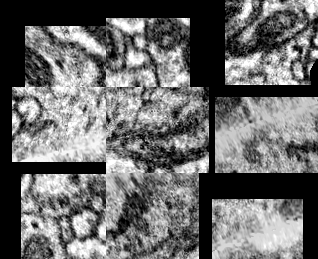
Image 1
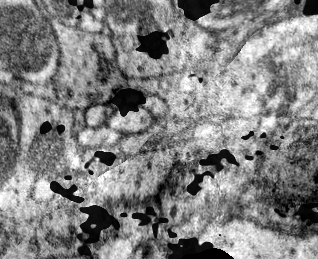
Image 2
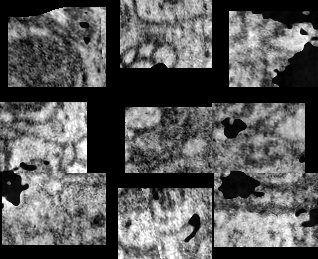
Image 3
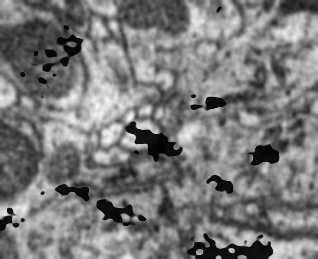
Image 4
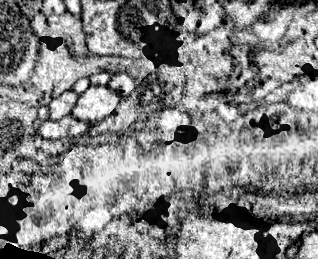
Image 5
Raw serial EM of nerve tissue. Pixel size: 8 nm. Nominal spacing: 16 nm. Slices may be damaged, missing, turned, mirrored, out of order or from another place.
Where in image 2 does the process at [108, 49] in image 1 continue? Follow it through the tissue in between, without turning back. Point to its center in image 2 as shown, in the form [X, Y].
[59, 1]

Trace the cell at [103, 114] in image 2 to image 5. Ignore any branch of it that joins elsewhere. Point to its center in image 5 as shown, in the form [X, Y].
[61, 108]

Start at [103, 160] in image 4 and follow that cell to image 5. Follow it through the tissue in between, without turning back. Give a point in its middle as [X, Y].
[66, 128]

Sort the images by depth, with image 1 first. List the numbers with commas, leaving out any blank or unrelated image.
1, 2, 3, 4, 5

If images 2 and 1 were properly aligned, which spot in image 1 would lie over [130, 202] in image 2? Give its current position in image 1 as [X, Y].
[316, 146]

